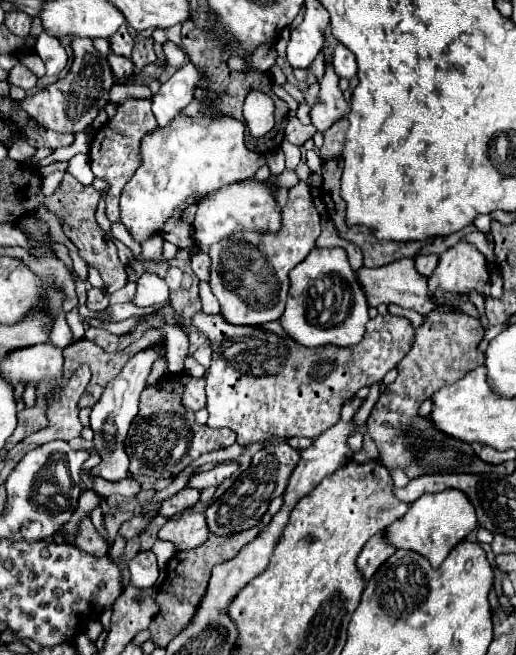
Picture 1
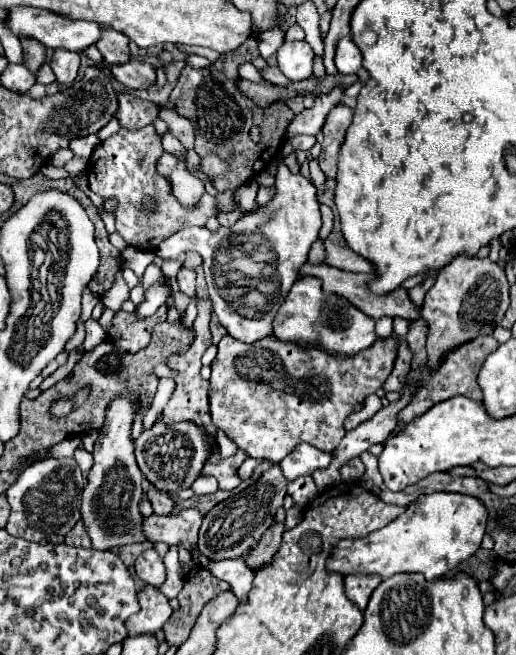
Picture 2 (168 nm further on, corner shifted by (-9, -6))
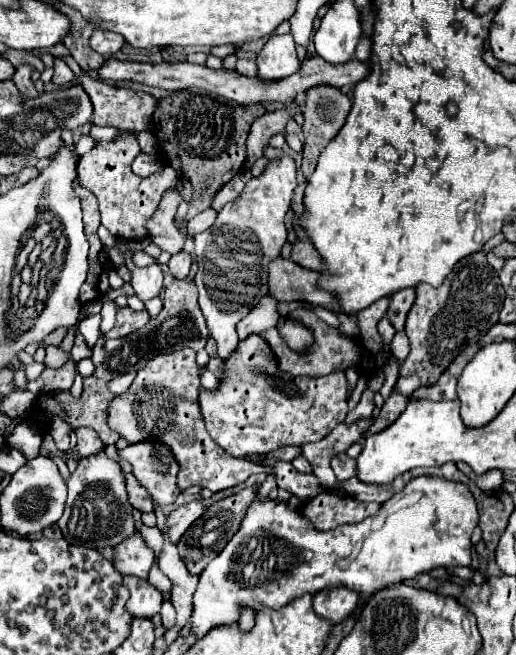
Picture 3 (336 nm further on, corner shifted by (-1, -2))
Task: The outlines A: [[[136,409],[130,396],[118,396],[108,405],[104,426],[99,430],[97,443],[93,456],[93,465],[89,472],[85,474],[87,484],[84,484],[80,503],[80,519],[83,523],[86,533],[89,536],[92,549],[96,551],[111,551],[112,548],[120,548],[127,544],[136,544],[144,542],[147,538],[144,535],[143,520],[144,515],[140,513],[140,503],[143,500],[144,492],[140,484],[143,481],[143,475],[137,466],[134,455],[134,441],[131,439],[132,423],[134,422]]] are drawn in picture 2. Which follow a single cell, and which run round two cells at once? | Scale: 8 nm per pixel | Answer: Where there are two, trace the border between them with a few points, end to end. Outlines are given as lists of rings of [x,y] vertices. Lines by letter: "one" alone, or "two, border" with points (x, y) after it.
A: one

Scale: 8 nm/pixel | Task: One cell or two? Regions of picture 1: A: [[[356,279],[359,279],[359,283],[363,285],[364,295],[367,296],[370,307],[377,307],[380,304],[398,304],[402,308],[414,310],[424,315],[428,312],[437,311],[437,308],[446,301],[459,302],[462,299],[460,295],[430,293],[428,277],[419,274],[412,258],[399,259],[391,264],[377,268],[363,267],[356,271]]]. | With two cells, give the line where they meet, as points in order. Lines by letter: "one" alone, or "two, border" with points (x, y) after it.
A: one

